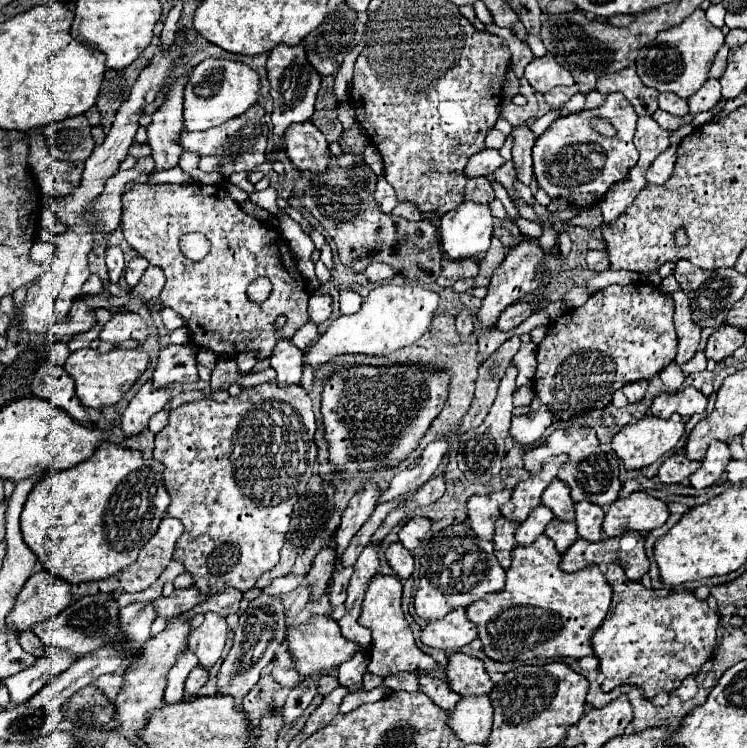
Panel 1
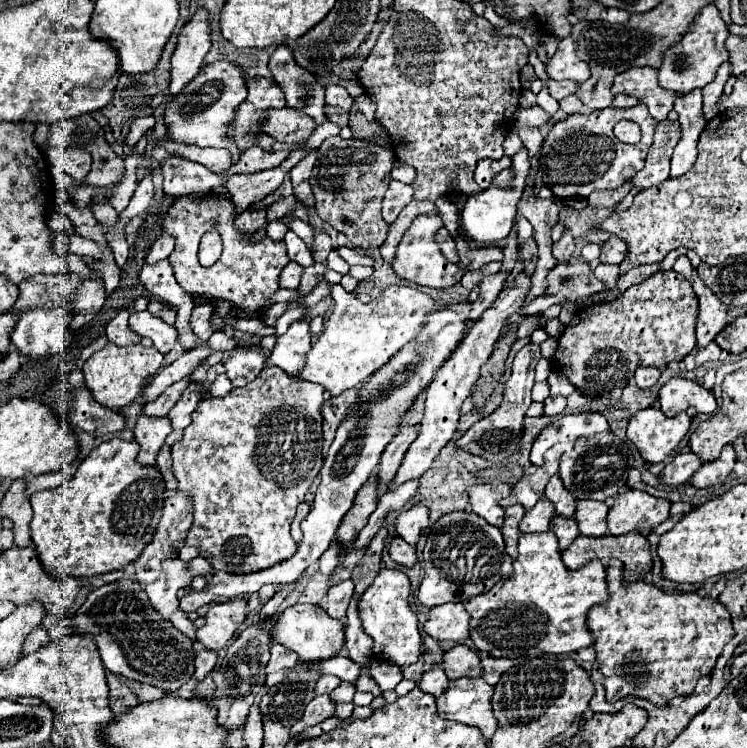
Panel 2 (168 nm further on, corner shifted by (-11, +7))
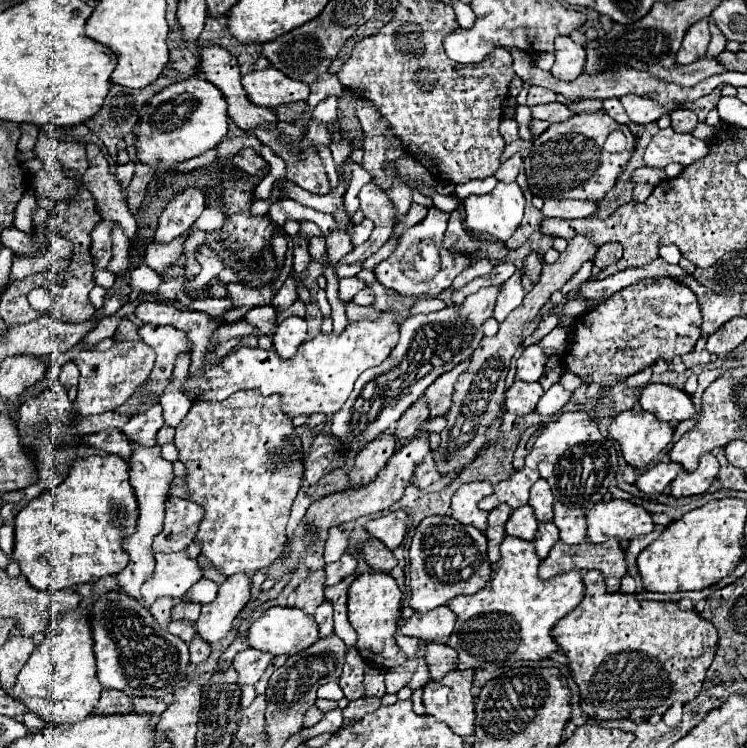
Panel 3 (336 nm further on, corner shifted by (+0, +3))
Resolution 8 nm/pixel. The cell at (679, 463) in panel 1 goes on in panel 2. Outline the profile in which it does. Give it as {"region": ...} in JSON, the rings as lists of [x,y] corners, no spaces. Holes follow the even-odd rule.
{"region":[[[677,453],[671,463],[663,469],[663,483],[667,485],[681,485],[689,483],[693,473],[701,467],[701,459],[695,453]]]}

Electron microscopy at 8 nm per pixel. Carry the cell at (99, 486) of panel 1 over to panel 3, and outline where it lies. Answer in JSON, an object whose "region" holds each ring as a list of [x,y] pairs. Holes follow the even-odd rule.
{"region":[[[88,457],[72,463],[64,483],[24,505],[14,517],[14,553],[22,575],[34,589],[58,591],[116,575],[128,565],[120,541],[136,529],[136,497],[122,457]]]}

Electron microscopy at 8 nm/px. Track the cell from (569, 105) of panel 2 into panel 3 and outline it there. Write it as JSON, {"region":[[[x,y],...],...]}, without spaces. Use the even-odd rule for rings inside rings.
{"region":[[[554,101],[554,103],[548,103],[548,105],[532,107],[532,117],[534,119],[544,119],[544,121],[550,121],[550,123],[560,123],[560,121],[570,119],[572,111],[566,105]]]}

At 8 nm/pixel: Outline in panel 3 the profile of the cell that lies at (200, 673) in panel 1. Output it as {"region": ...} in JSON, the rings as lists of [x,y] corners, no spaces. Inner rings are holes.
{"region":[[[194,635],[192,643],[188,647],[190,647],[190,663],[192,665],[202,663],[210,655],[210,645],[204,639],[200,639],[200,635]]]}

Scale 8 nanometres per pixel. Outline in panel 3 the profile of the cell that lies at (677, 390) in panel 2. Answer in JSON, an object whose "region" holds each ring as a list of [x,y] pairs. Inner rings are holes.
{"region":[[[650,383],[642,389],[638,403],[644,411],[654,413],[660,421],[684,421],[690,419],[696,411],[692,399],[672,385],[664,383]]]}

